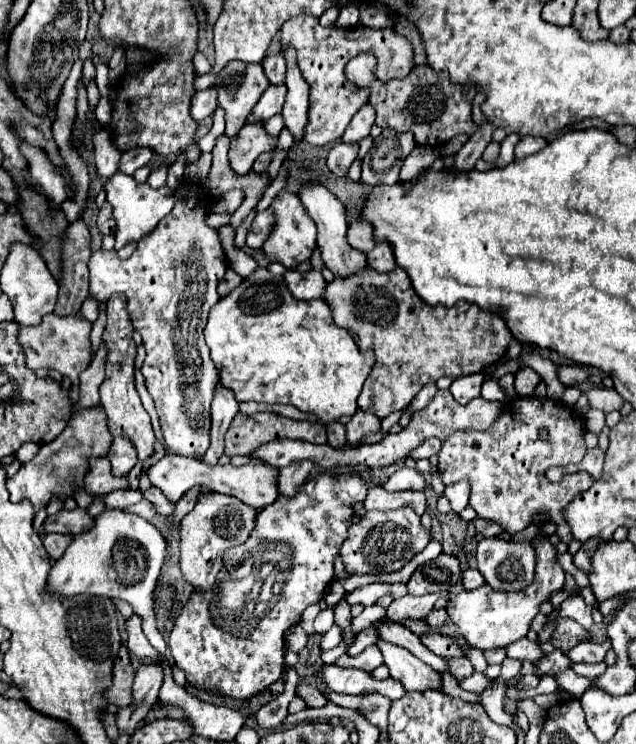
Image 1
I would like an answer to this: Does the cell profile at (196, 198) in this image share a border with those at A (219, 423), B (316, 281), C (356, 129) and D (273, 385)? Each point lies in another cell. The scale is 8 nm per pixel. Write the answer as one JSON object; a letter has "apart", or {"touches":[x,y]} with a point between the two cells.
{"A":{"touches":[211,421]},"B":"apart","C":"apart","D":{"touches":[207,344]}}

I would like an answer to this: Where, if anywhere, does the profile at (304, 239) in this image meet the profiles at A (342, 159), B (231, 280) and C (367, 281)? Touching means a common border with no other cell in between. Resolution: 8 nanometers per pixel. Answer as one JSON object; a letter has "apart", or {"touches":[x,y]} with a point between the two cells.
{"A":"apart","B":"apart","C":"apart"}

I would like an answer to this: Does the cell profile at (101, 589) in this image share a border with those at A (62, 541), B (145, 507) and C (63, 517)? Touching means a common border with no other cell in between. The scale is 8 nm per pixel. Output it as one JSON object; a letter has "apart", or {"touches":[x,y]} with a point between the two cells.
{"A":{"touches":[64,550]},"B":{"touches":[138,514]},"C":{"touches":[84,530]}}

